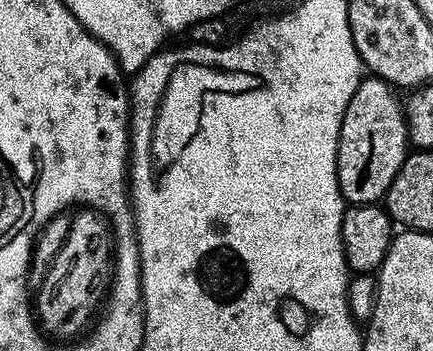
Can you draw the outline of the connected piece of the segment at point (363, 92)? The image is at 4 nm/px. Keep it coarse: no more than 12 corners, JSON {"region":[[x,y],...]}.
{"region":[[359,80],[341,121],[337,181],[378,204],[409,154],[396,88]]}

